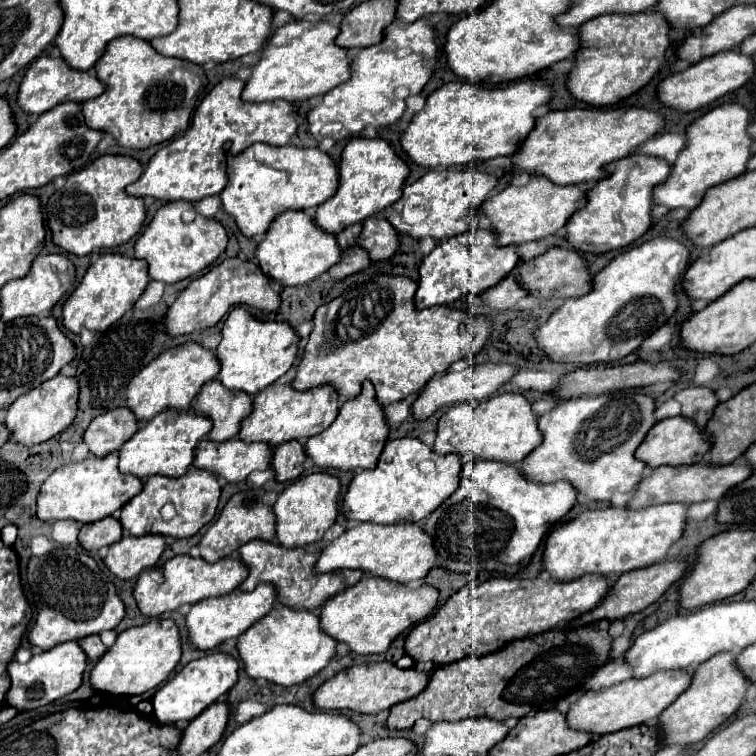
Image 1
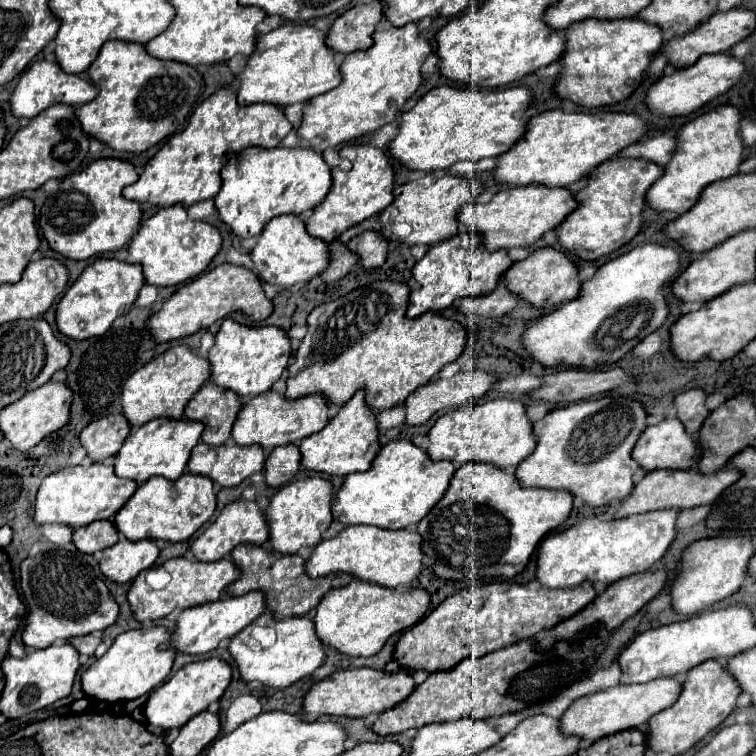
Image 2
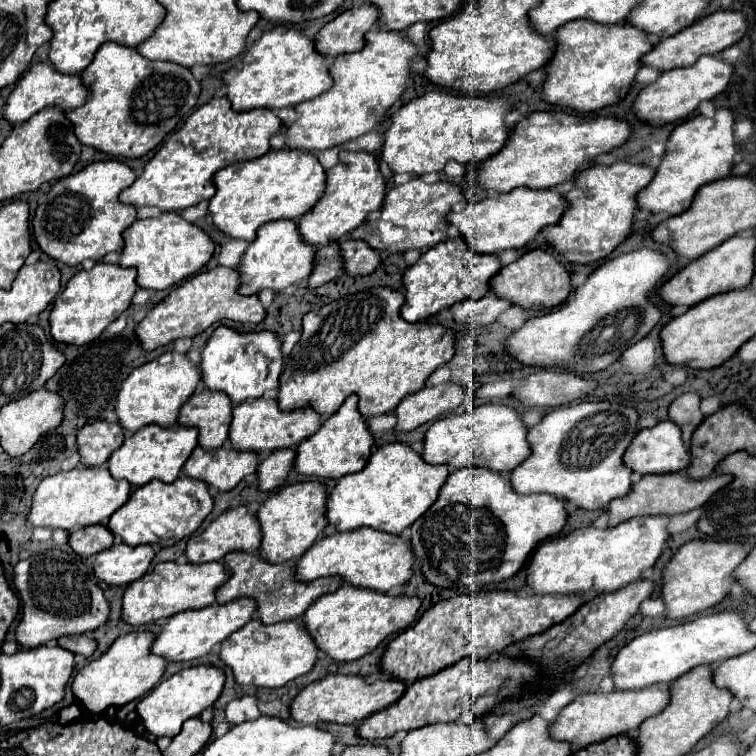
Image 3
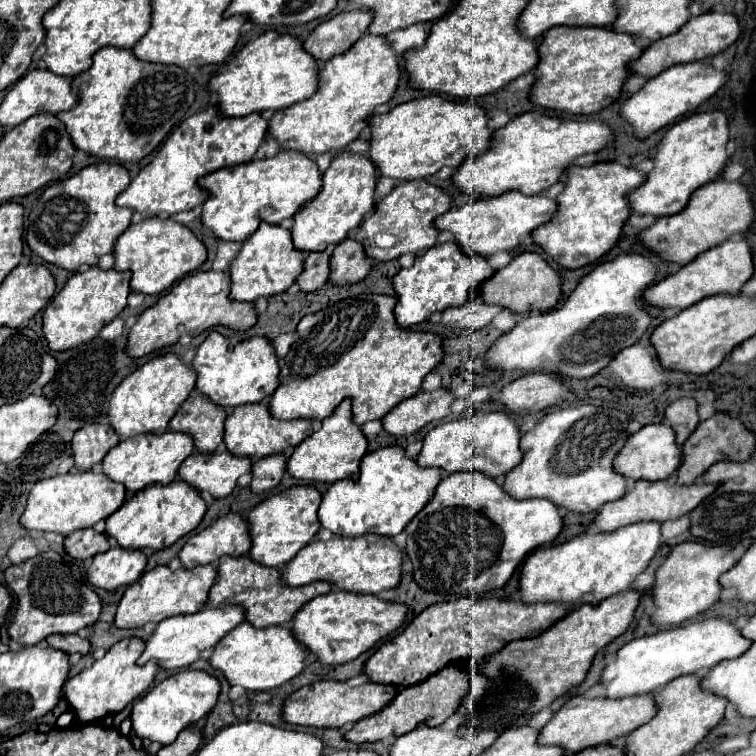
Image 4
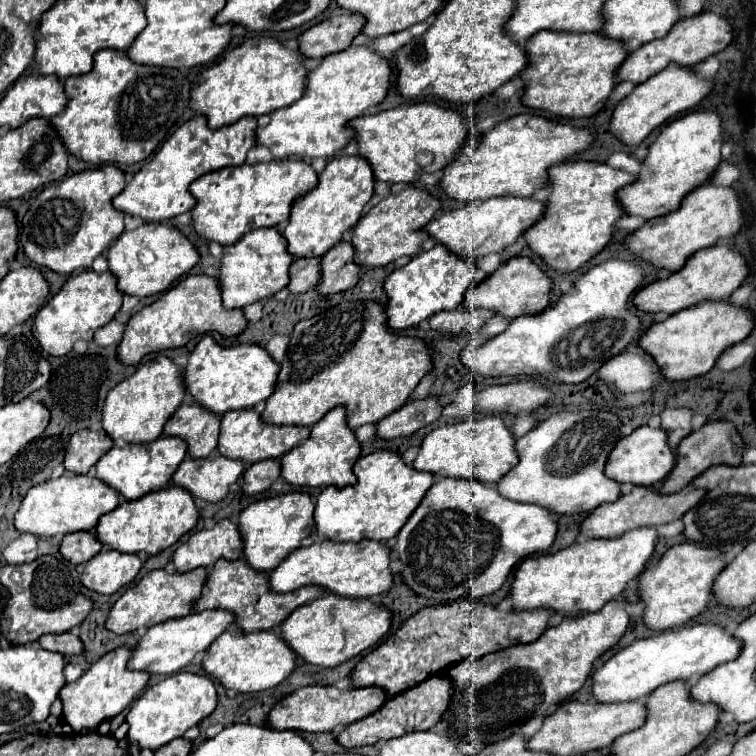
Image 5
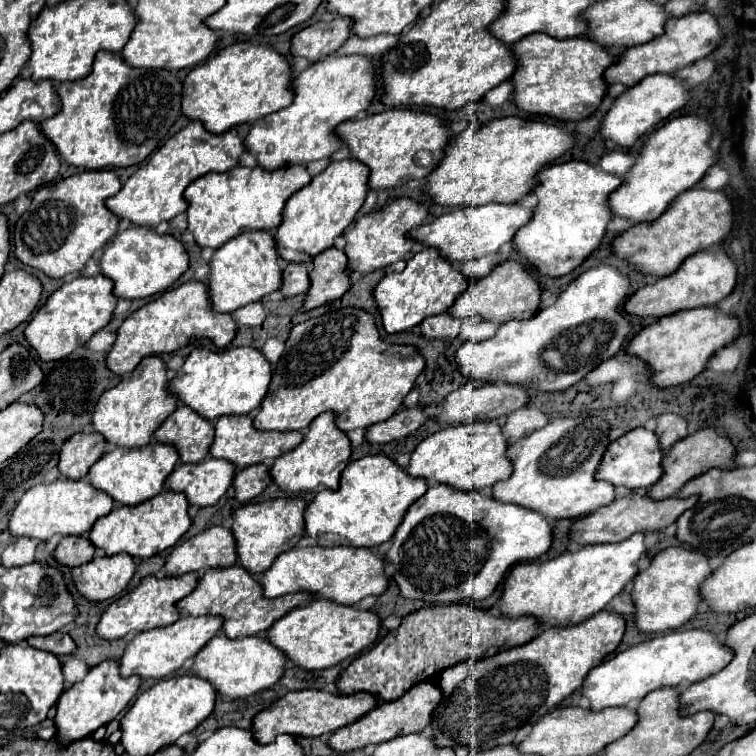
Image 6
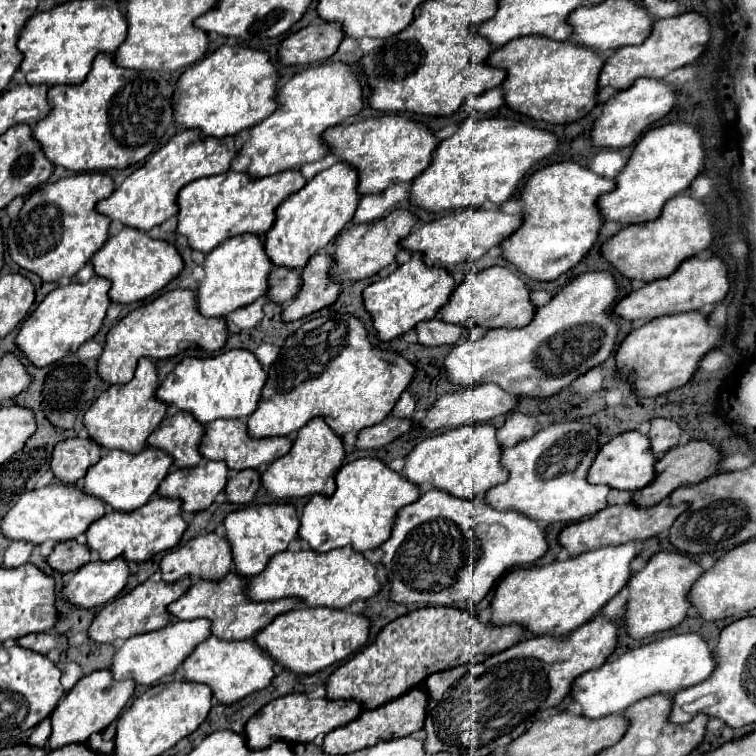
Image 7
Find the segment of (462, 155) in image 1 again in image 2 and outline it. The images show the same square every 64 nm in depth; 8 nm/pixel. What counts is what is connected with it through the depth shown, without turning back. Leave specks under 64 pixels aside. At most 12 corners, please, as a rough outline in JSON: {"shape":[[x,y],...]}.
{"shape":[[440,86],[402,114],[408,170],[496,158],[526,130],[526,88]]}

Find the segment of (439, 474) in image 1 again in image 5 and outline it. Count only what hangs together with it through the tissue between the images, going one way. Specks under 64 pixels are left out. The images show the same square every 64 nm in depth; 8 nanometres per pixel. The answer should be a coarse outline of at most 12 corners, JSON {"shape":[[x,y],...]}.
{"shape":[[390,450],[316,498],[316,532],[386,542],[434,484]]}

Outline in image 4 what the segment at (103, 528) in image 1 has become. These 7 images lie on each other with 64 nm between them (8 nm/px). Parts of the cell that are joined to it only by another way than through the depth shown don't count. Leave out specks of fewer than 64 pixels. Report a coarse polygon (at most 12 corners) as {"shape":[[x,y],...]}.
{"shape":[[92,528],[64,538],[74,560],[88,560],[108,548],[106,534]]}

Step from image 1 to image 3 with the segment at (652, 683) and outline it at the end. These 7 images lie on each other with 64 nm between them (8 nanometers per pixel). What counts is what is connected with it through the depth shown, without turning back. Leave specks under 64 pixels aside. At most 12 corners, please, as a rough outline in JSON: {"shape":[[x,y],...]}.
{"shape":[[668,686],[582,694],[550,738],[584,748],[632,734],[668,704]]}

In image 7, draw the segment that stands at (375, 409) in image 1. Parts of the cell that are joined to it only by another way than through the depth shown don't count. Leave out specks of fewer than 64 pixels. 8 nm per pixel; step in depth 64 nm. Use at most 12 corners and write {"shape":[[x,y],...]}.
{"shape":[[314,418],[260,474],[276,502],[330,496],[342,438]]}

